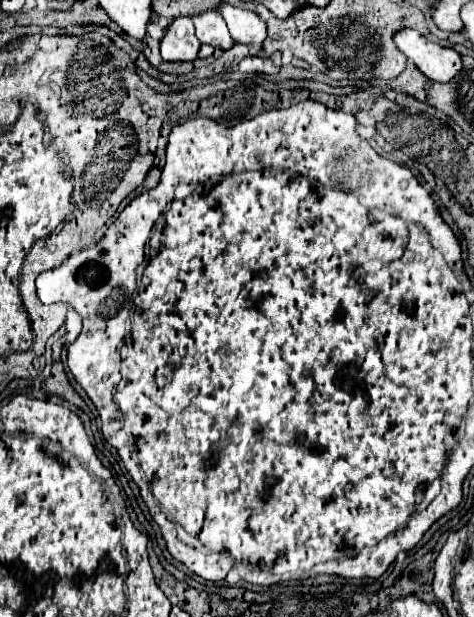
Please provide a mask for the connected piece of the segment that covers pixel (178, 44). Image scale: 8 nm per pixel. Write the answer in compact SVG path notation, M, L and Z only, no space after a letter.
M176 17L166 27L160 41L160 53L166 61L194 61L198 57L200 41L194 35L194 25L188 17Z

